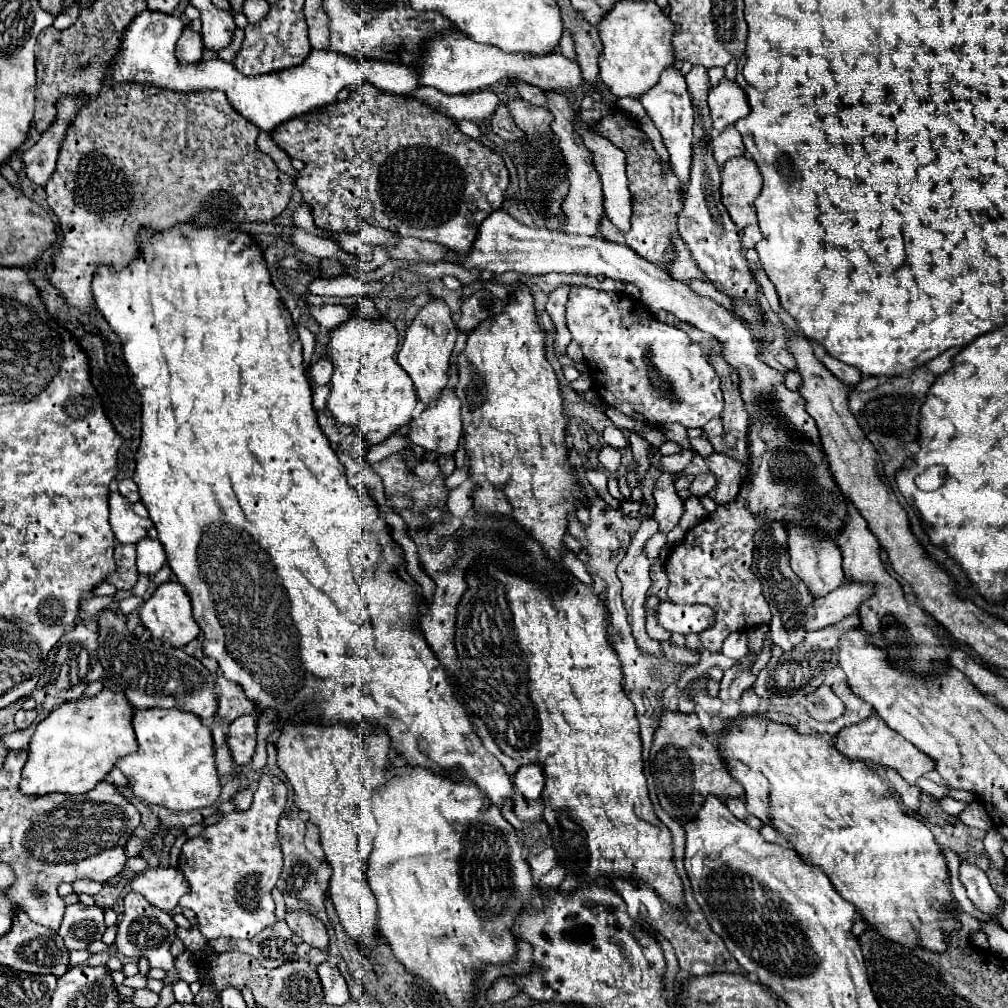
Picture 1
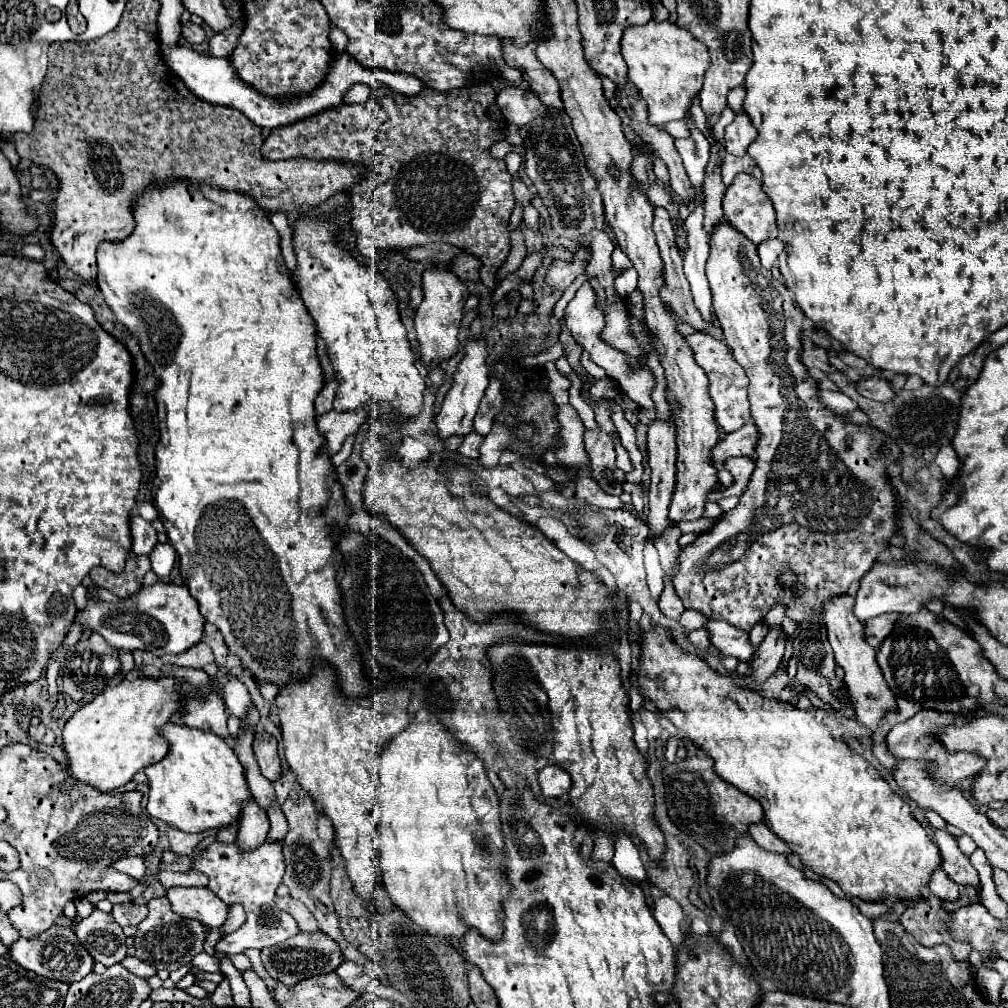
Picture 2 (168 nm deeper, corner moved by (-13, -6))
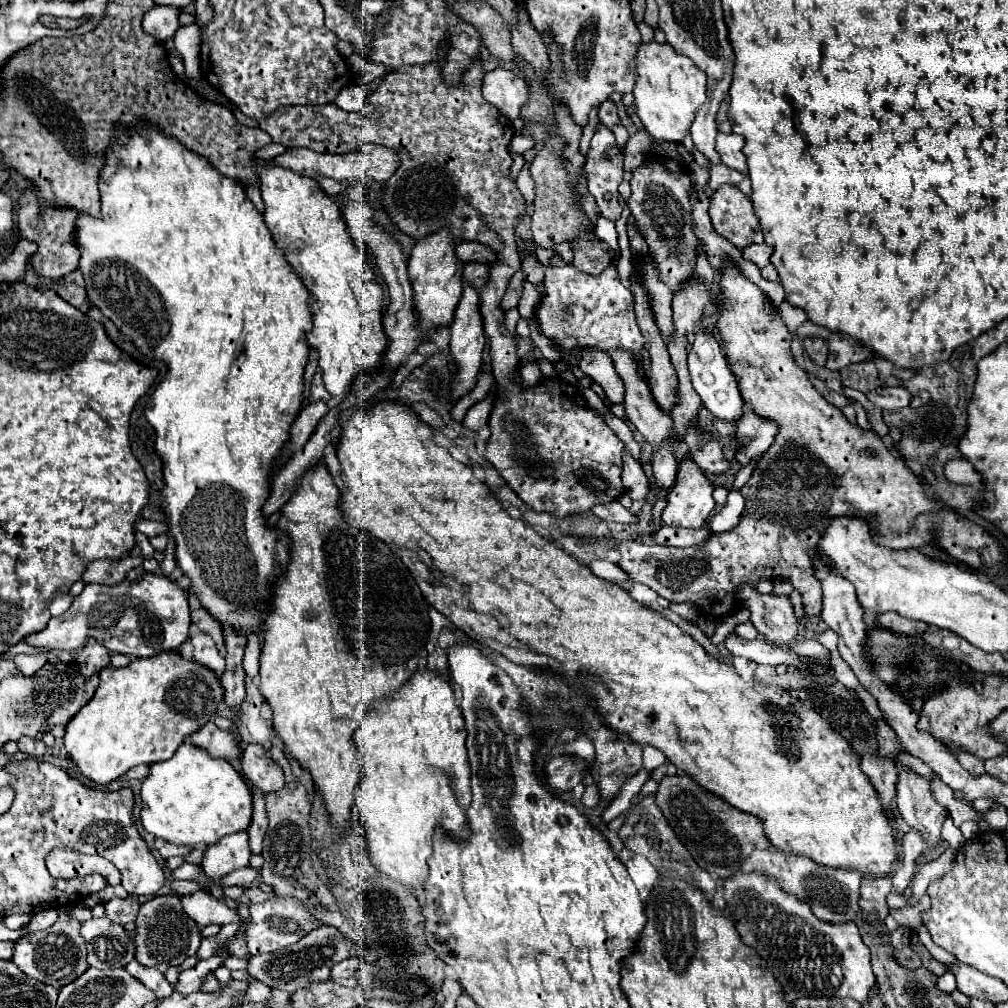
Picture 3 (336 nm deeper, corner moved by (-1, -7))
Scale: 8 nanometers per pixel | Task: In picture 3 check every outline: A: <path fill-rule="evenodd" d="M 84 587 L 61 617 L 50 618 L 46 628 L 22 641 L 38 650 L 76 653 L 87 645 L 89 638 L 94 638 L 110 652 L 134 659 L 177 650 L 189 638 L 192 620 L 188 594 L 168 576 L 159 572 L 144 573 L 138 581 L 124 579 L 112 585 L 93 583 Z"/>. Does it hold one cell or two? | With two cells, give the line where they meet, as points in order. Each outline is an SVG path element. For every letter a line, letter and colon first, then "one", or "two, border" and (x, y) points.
A: one

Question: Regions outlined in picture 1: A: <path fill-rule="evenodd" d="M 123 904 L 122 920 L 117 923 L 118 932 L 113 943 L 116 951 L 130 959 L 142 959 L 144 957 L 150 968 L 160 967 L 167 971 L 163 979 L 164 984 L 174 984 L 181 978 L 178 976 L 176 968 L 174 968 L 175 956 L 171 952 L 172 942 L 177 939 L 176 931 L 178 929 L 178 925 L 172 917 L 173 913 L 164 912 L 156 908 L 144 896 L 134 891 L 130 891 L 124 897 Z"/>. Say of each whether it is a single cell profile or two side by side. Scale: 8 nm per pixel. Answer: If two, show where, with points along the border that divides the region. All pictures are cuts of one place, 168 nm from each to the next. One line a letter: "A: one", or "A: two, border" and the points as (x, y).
A: one

